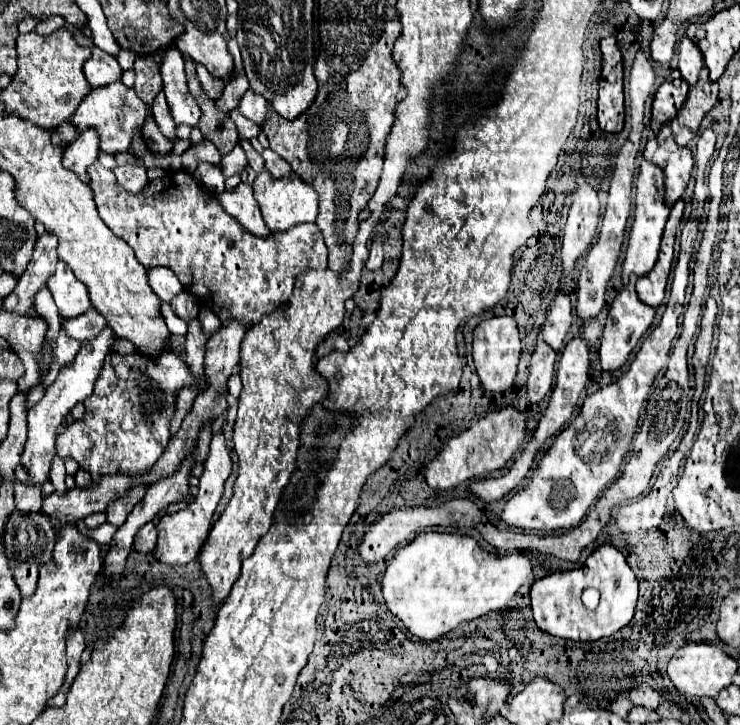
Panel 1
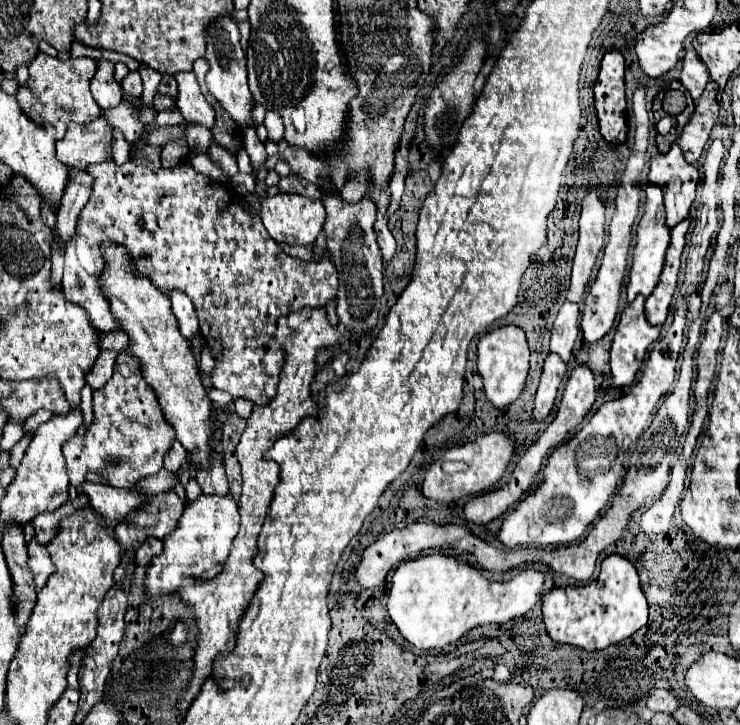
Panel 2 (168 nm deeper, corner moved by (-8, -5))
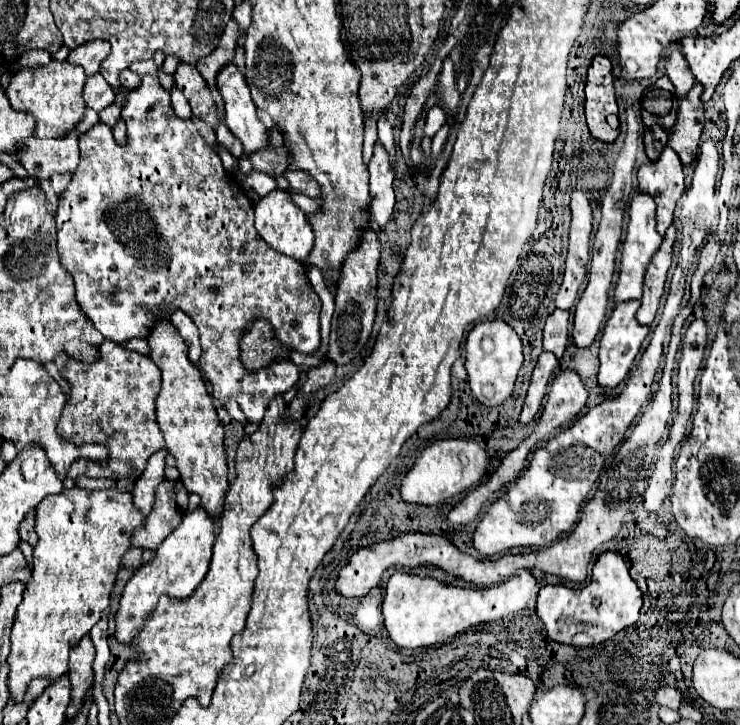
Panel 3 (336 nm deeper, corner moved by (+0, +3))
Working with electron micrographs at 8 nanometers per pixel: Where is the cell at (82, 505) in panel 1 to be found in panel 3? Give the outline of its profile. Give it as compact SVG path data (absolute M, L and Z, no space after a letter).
M30 510L28 516L26 516L26 520L24 520L24 522L20 524L20 528L18 528L20 538L26 540L26 542L30 542L32 546L36 546L36 542L38 542L38 536L36 536L36 530L34 530L34 518L36 518L36 512Z

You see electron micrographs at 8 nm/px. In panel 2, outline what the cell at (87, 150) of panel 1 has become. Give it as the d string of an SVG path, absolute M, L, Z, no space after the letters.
M80 170L70 172L70 180L66 184L64 196L58 206L58 216L56 216L58 218L56 230L62 238L62 244L66 244L76 232L76 220L78 220L80 210L86 206L86 202L90 198L92 182L94 180L88 172L80 172Z

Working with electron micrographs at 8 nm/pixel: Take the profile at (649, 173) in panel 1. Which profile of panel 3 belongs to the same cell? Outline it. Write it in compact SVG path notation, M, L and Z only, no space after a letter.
M636 192L632 202L630 202L630 222L628 222L628 234L622 244L622 266L618 274L618 284L614 298L616 302L626 302L630 298L640 298L642 296L642 286L644 286L644 274L646 268L656 254L658 246L662 244L662 236L656 230L656 204L650 194L646 192Z

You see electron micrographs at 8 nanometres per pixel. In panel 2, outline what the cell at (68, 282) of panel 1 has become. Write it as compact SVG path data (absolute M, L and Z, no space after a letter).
M142 146L122 166L112 158L88 166L88 174L94 176L92 194L78 216L74 238L66 244L62 292L66 294L66 300L82 306L90 314L90 322L100 332L120 330L104 292L100 290L98 278L104 272L104 256L98 246L102 242L114 242L128 248L140 276L146 276L160 292L170 294L172 290L182 290L190 296L200 320L200 334L216 362L212 370L214 388L262 406L266 400L274 398L282 372L284 352L282 344L274 340L278 320L302 308L324 308L338 292L336 268L328 258L318 258L318 262L308 264L288 256L270 238L260 216L250 216L246 204L236 204L244 200L242 196L230 192L220 180L196 172L190 164L162 168L160 152L160 146Z

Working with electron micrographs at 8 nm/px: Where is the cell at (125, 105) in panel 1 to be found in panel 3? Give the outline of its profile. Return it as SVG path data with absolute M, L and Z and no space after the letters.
M72 128L64 138L40 140L30 138L22 142L22 152L16 160L26 168L26 172L42 182L42 190L48 196L56 196L48 186L48 178L58 172L74 172L78 168L78 132Z

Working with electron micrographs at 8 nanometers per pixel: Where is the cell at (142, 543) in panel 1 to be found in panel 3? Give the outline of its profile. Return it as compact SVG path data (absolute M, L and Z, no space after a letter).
M130 548L124 556L122 556L122 564L126 568L140 568L144 562L148 562L150 558L154 558L154 552L144 550L144 548Z

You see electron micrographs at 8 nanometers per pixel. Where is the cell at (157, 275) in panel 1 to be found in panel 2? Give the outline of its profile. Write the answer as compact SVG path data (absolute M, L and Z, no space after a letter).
M174 290L170 300L172 300L172 312L174 312L176 320L178 320L182 336L188 342L192 342L194 338L200 336L200 328L198 328L198 318L196 318L196 312L194 312L194 306L192 306L190 298L184 292Z

